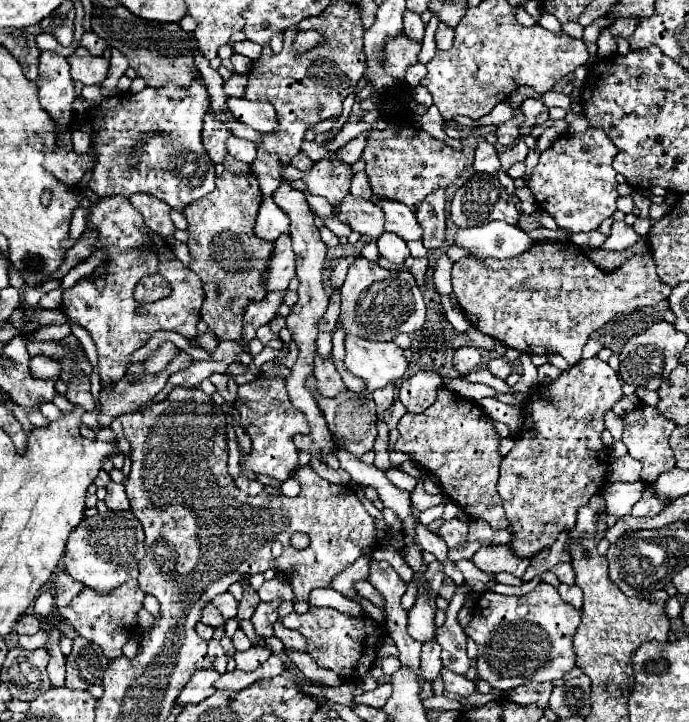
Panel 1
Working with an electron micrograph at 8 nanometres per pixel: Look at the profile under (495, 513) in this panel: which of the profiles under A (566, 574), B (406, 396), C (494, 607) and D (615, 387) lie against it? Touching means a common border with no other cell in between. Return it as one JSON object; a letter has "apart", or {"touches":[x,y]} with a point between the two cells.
{"A":"apart","B":{"touches":[430,405]},"C":"apart","D":{"touches":[499,493]}}

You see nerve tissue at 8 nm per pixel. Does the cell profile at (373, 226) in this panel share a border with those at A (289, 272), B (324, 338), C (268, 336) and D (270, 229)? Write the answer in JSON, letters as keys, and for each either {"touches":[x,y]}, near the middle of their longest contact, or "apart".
{"A":"apart","B":"apart","C":"apart","D":"apart"}

